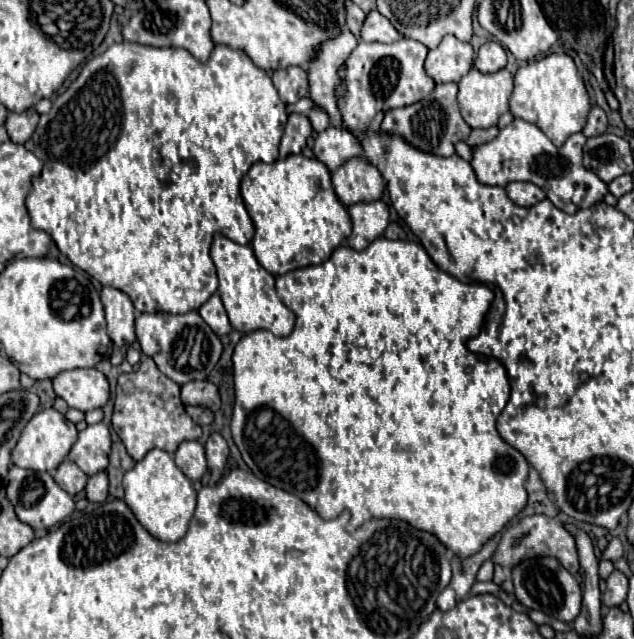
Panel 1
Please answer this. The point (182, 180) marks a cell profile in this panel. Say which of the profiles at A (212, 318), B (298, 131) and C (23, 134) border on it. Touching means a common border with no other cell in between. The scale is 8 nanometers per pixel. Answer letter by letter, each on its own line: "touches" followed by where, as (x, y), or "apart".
A: touches (206, 300)
B: touches (281, 137)
C: touches (36, 126)

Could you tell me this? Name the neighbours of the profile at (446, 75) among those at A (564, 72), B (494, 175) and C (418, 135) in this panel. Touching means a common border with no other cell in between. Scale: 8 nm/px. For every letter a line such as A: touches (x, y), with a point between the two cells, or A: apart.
A: apart
B: apart
C: touches (447, 81)

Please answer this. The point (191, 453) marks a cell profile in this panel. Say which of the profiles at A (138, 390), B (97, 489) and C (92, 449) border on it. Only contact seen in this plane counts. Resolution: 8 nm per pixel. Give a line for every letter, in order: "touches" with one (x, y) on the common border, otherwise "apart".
A: touches (183, 441)
B: apart
C: apart

